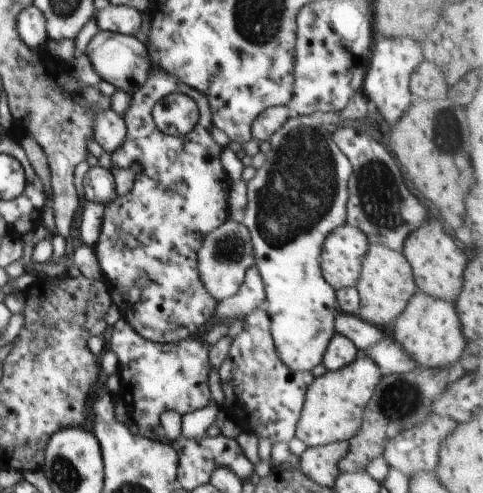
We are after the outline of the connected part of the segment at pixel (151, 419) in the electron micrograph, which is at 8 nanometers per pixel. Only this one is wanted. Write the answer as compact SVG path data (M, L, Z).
M118 320L109 328L107 334L110 345L108 346L118 358L118 368L121 387L121 400L127 408L132 422L138 425L139 434L156 440L154 428L160 425L160 415L166 411L178 412L180 416L202 410L210 404L211 394L208 386L208 372L210 372L210 349L211 346L204 340L203 336L193 335L180 342L158 343L142 338L126 320Z

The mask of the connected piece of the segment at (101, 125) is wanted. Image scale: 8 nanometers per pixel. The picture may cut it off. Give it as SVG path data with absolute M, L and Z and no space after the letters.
M112 109L98 112L94 116L94 140L102 146L103 150L112 154L116 148L122 146L126 140L126 124L123 116L119 116Z

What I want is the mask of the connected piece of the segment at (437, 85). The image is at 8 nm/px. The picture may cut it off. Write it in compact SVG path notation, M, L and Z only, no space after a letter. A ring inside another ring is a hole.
M424 60L410 77L410 92L418 98L434 100L434 98L446 98L446 82L442 72L428 60Z

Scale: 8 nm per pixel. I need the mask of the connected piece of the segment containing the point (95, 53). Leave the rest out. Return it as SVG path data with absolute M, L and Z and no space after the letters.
M98 31L90 39L86 48L94 72L101 80L114 84L117 90L133 94L148 78L150 66L153 64L149 52L139 36L125 35L110 31Z

